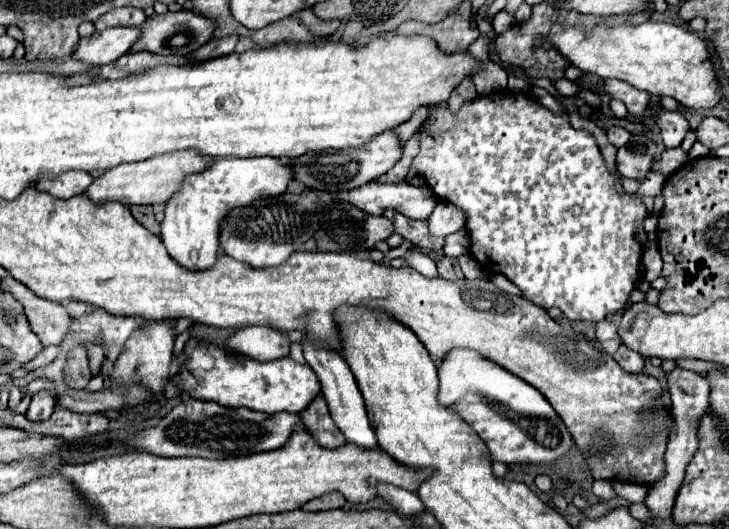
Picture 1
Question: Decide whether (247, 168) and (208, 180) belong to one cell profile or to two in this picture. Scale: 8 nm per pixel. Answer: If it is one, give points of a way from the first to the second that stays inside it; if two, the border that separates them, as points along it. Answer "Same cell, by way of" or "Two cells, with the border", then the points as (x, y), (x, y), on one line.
Same cell, by way of (221, 169)

